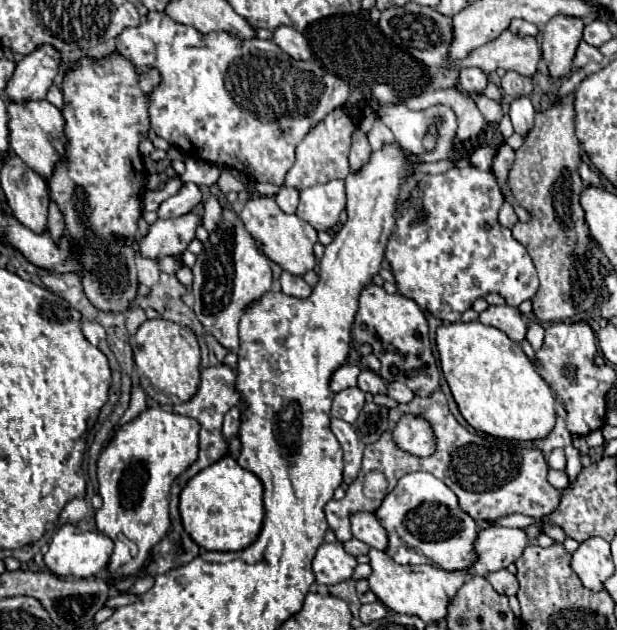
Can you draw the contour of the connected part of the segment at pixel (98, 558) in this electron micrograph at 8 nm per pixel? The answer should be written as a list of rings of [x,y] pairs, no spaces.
[[[63,524],[51,538],[49,550],[45,554],[47,568],[61,578],[89,578],[99,574],[111,558],[113,542],[101,532],[83,532],[73,524]]]

